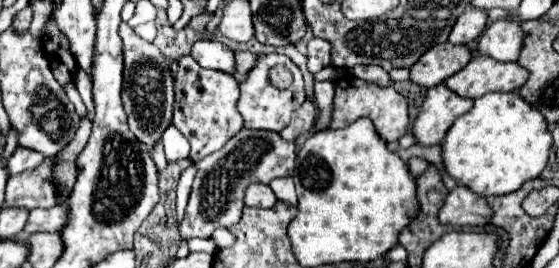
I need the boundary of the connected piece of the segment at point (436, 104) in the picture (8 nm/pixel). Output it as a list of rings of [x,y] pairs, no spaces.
[[[444,84],[426,92],[426,100],[412,124],[412,136],[420,146],[436,146],[444,140],[444,134],[454,120],[466,114],[474,102],[468,98],[456,98]]]

